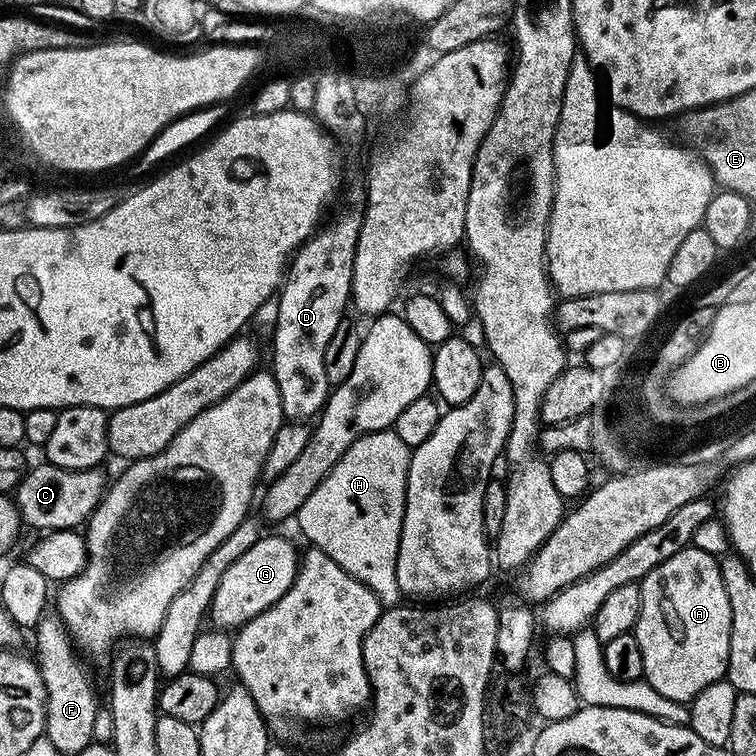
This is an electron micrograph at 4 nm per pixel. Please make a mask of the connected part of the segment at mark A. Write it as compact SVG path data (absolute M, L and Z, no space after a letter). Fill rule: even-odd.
M691 546L683 548L678 554L666 558L650 574L639 581L640 613L634 629L638 647L642 652L643 679L662 698L687 705L706 686L725 679L728 675L730 658L730 598L726 598L726 586L722 582L720 560Z

